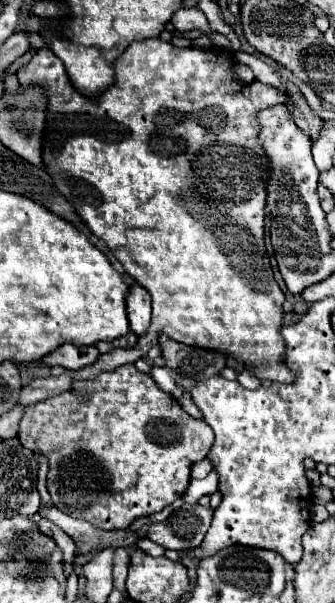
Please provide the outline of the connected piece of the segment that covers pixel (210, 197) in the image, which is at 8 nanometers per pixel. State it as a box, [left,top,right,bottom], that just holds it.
[17,38,295,404]

